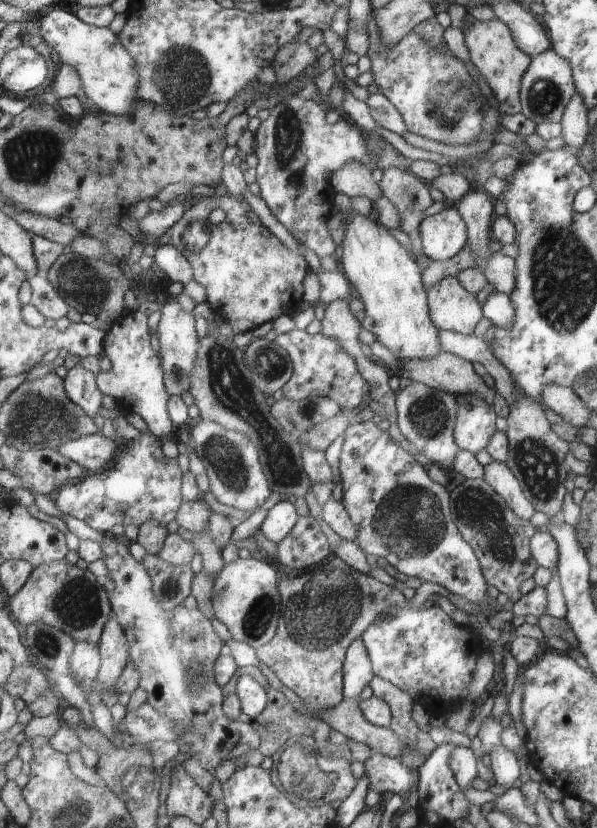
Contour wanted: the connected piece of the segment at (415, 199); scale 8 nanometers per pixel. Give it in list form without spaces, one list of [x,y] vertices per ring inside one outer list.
[[[396,167],[386,169],[378,184],[382,194],[397,208],[400,217],[398,229],[410,237],[410,254],[414,258],[422,255],[419,224],[426,217],[427,208],[435,203],[430,197],[430,185],[409,170]]]

